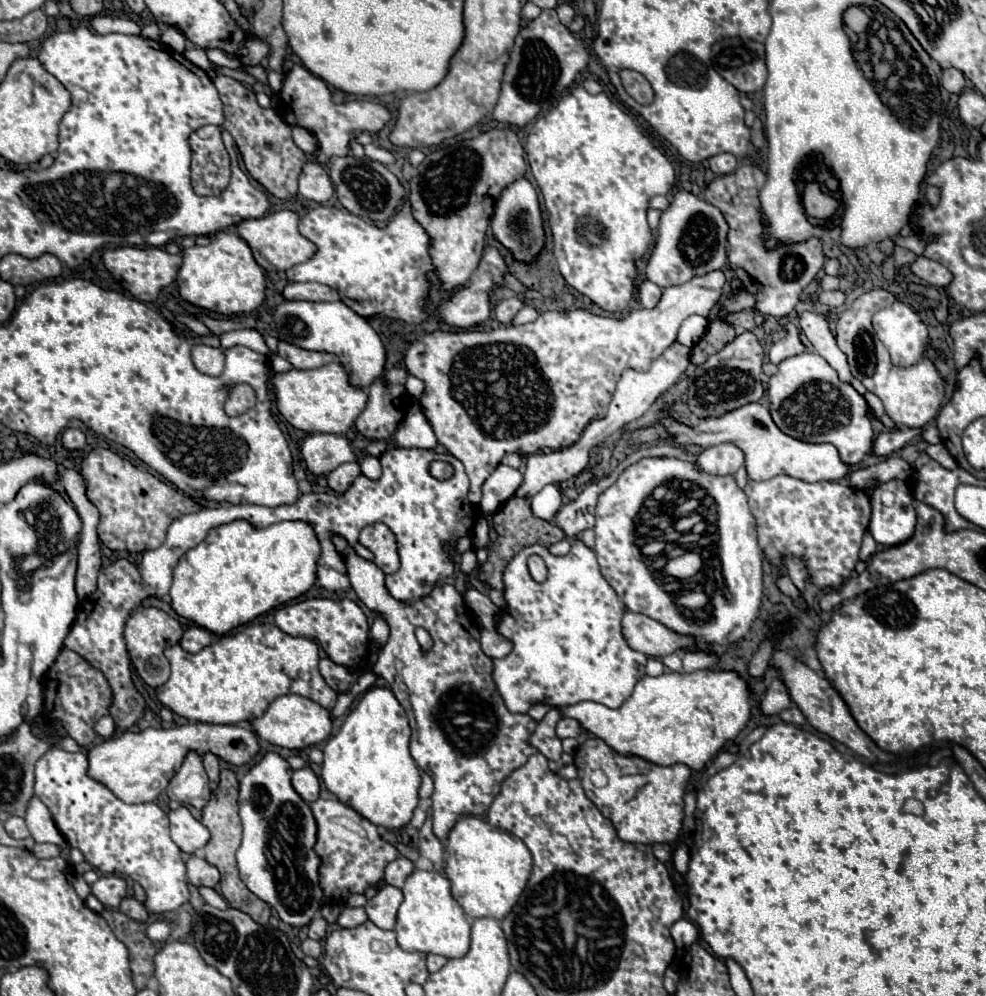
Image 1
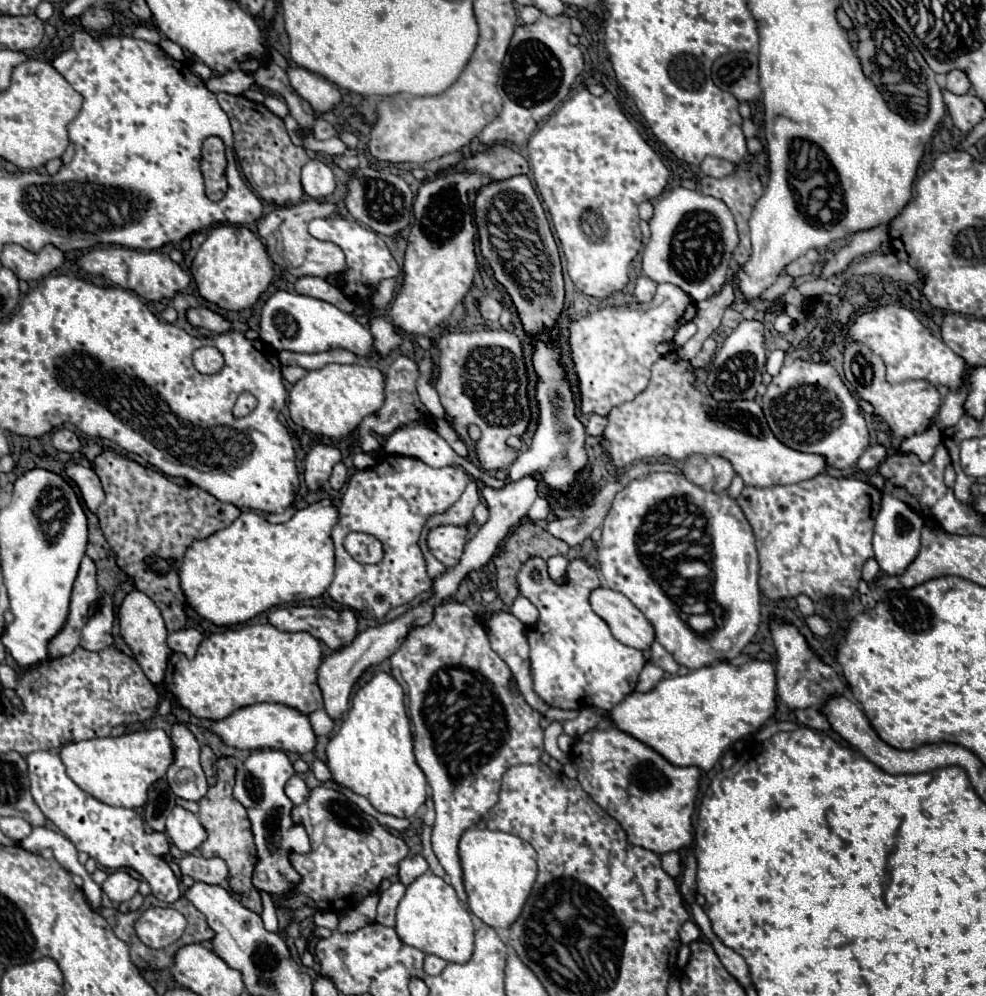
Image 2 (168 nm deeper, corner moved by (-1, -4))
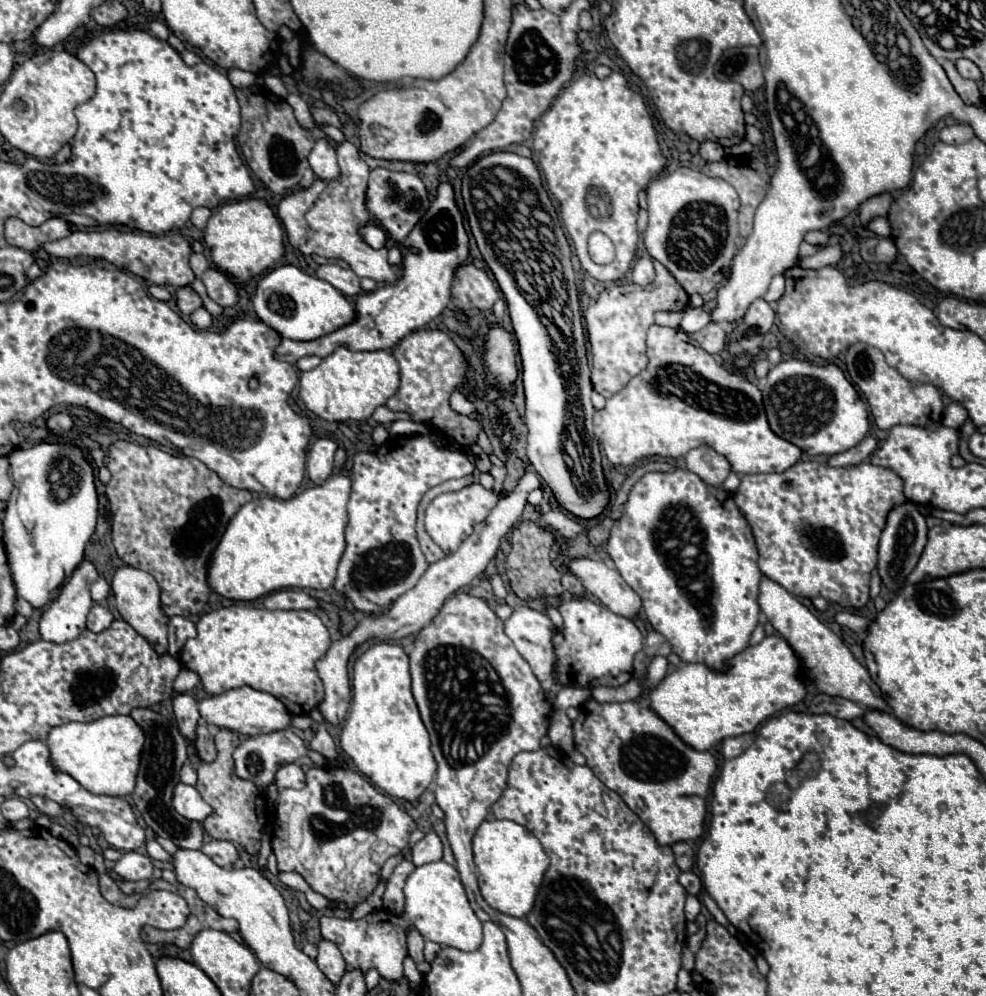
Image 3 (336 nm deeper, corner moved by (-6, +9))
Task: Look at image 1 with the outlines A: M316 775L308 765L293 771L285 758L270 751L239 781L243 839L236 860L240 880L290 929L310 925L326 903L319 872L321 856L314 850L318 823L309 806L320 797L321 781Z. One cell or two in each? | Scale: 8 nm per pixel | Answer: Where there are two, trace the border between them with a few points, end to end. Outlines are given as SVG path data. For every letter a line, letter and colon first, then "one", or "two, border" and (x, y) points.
A: two, border (293, 771), (290, 779), (291, 785), (308, 805)

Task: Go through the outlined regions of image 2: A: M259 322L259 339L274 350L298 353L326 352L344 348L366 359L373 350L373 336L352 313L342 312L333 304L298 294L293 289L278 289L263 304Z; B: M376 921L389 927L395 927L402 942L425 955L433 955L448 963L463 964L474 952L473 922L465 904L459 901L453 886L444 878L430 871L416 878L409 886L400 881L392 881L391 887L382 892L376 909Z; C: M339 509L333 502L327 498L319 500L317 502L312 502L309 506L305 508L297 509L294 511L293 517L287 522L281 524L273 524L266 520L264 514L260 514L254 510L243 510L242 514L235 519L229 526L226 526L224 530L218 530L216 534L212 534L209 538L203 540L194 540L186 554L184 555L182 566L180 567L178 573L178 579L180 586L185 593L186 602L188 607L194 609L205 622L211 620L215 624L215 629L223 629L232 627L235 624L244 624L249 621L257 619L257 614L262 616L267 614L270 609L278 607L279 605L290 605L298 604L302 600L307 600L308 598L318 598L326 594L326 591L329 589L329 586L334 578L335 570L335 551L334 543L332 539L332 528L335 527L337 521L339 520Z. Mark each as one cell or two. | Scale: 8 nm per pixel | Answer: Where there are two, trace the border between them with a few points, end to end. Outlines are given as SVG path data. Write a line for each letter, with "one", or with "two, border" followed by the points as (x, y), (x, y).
A: one
B: two, border (406, 887), (395, 908), (395, 926)
C: one

